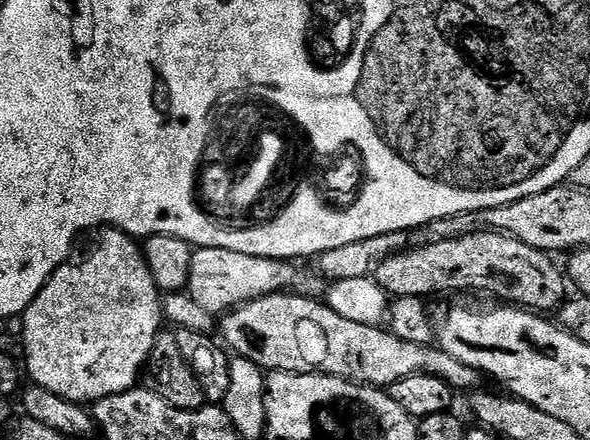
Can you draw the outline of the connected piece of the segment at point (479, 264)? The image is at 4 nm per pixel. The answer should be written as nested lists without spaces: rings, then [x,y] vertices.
[[[480,230],[452,240],[429,242],[425,246],[412,247],[390,256],[373,273],[376,282],[388,295],[395,298],[429,298],[431,294],[453,290],[492,292],[503,299],[500,301],[539,314],[554,313],[568,299],[569,280],[564,269],[560,265],[558,268],[548,253],[525,246],[525,242],[506,232]]]

